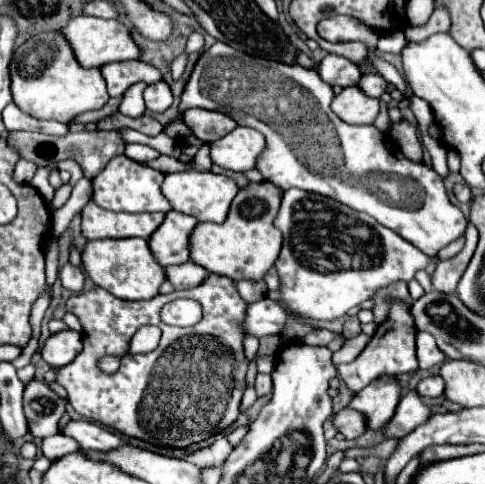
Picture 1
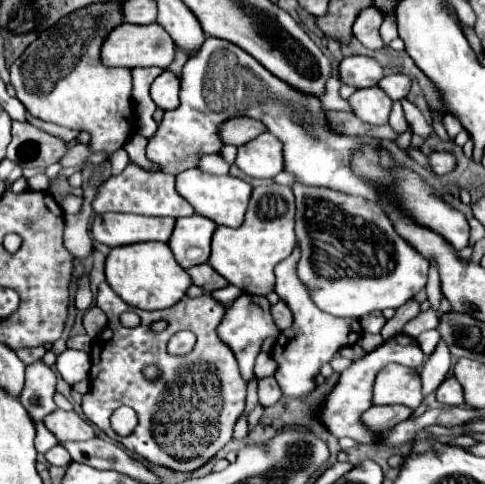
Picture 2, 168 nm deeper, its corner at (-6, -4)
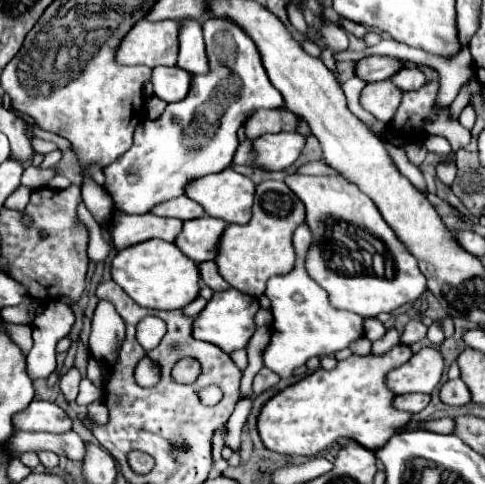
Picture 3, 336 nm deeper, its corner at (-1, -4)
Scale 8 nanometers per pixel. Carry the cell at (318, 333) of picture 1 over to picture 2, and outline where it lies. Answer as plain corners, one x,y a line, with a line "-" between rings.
357,343
343,347
339,353
341,356
351,361
361,358
366,354
366,352

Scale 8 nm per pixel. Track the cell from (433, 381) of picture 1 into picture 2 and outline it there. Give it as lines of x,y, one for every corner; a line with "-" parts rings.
453,376
443,380
443,384
437,388
435,396
437,396
437,402
447,404
447,406
461,406
465,402
463,400
463,388

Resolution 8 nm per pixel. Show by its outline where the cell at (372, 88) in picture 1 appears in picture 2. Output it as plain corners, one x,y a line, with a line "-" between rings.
389,74
383,76
379,82
379,88
391,98
391,100
401,100
407,96
409,88
411,88
411,78
403,76
403,74

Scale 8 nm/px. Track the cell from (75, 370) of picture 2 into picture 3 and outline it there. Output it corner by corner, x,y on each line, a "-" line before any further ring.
72,368
68,374
64,374
64,376
60,378
60,390
62,390
66,402
74,402
74,400
76,400
80,380
82,380
82,376
80,376
80,372
78,372
76,368

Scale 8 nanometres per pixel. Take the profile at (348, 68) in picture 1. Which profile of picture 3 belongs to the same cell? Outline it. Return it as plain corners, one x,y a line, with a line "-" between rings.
370,56
356,62
356,76
366,82
378,82
392,78
396,72
400,72
402,60
394,56

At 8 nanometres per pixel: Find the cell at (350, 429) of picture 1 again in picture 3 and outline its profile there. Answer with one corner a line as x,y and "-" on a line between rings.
402,394
396,396
394,406
398,410
408,410
408,412
420,412
422,408
426,408
430,402
430,394

